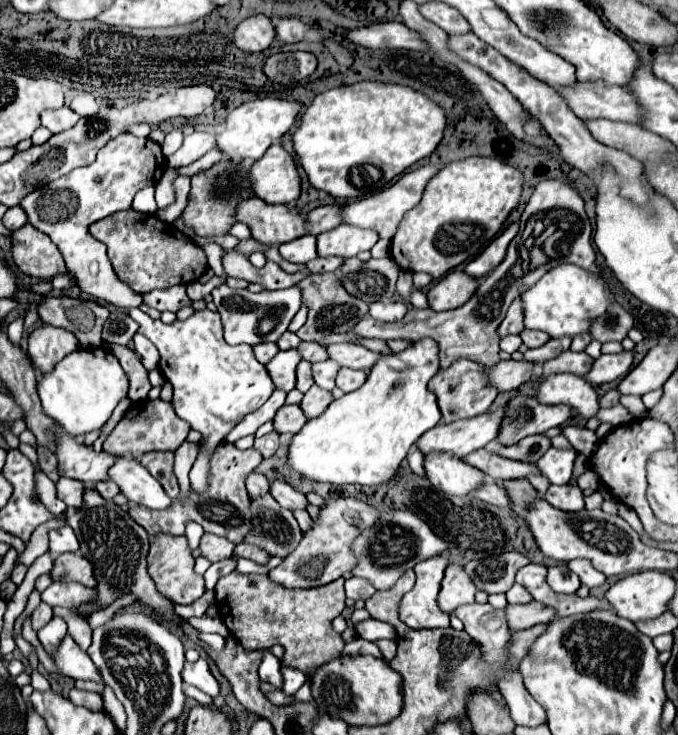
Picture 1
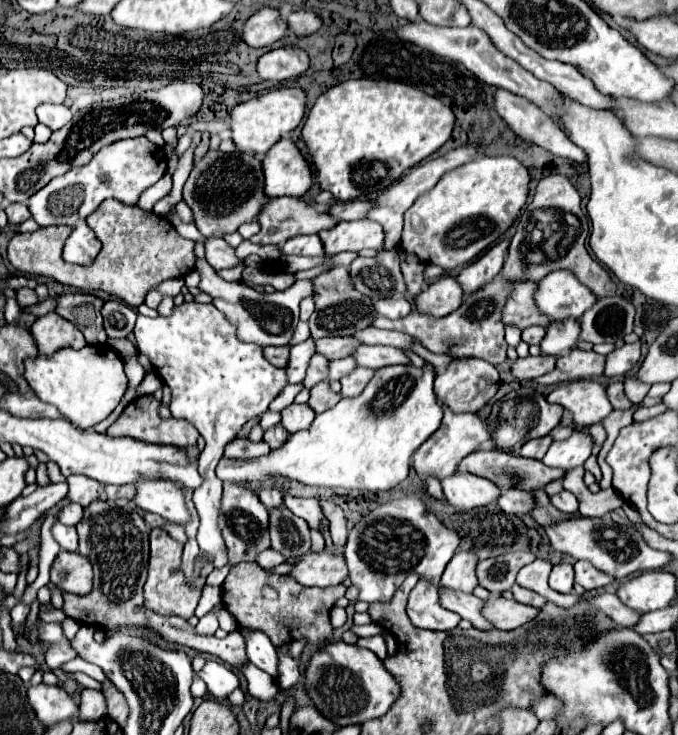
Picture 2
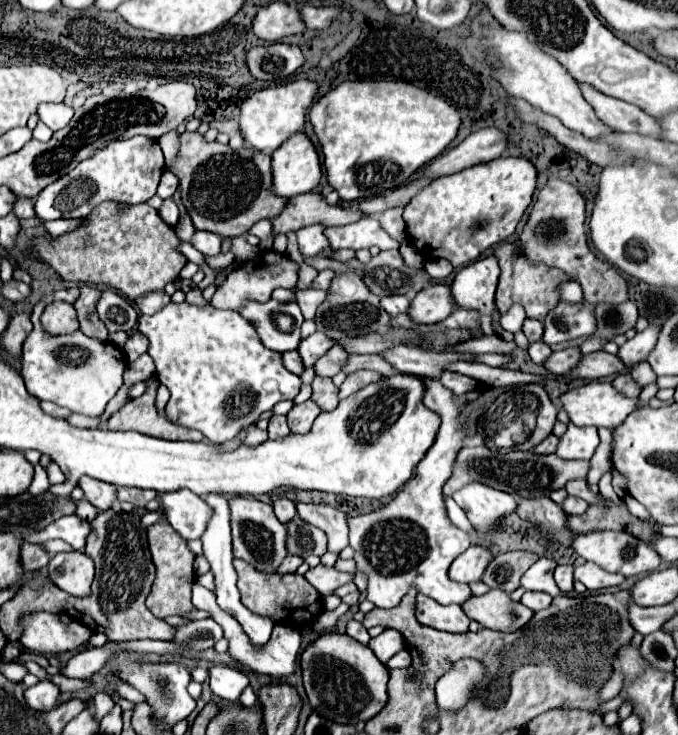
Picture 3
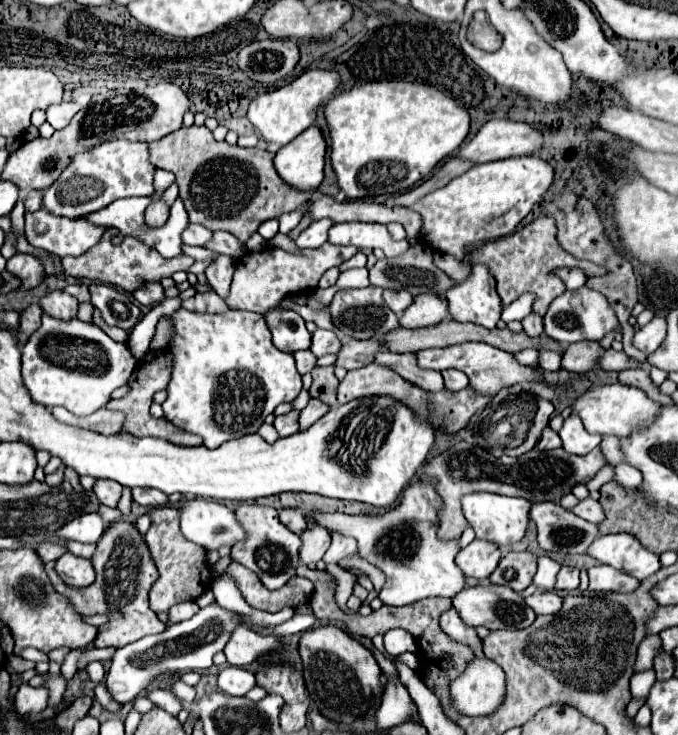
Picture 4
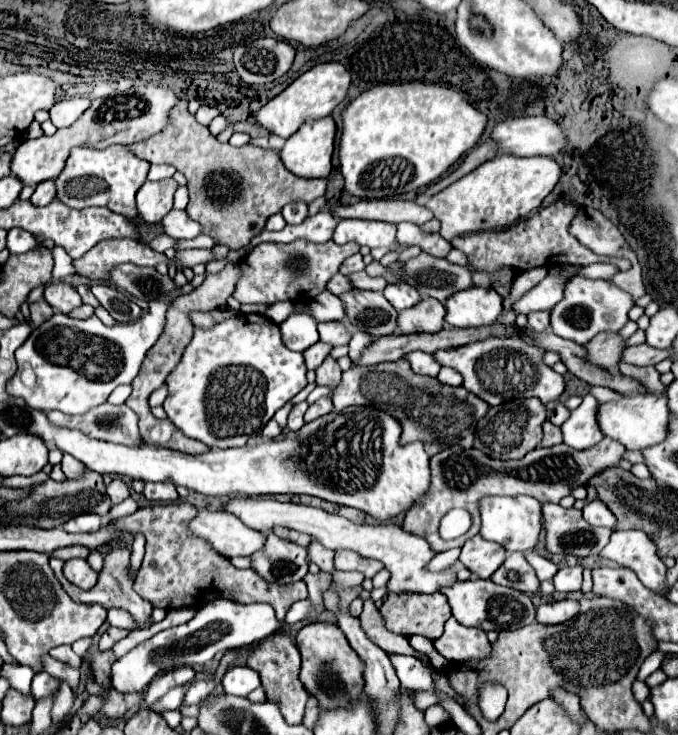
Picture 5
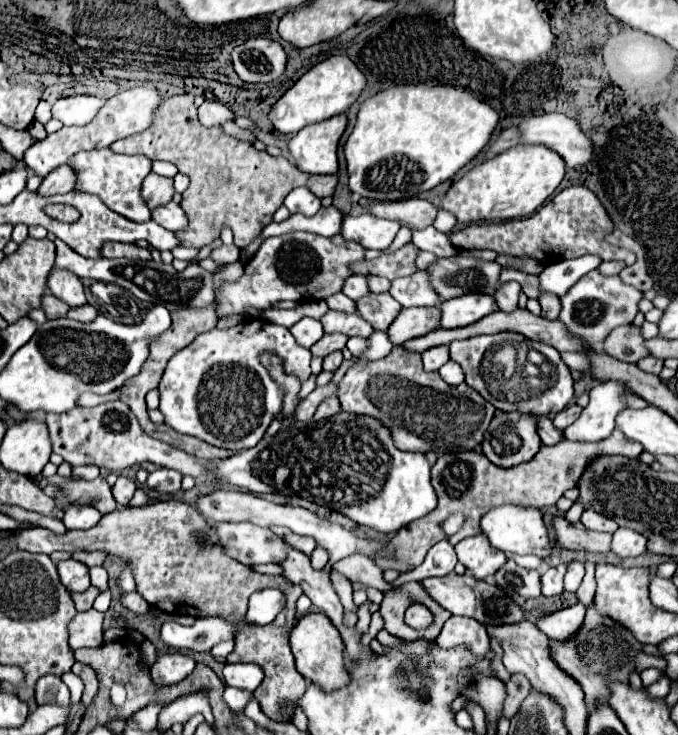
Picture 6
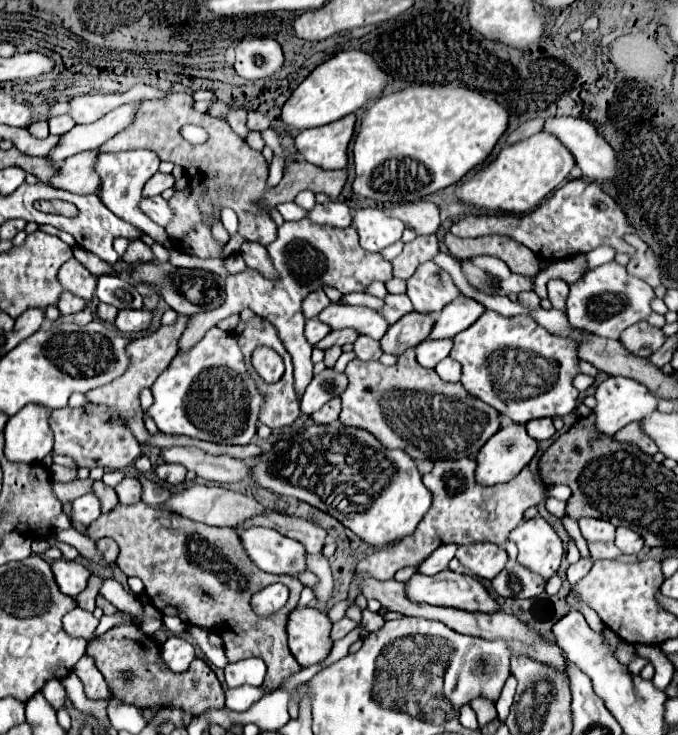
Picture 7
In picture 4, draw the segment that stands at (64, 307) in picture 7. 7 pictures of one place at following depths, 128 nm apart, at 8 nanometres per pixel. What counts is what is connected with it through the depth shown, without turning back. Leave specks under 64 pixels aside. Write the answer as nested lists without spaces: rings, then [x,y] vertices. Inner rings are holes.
[[[30,304],[22,312],[22,316],[20,316],[20,332],[22,332],[22,338],[28,338],[30,334],[36,332],[36,328],[40,328],[42,314],[44,314],[44,310],[38,304]]]

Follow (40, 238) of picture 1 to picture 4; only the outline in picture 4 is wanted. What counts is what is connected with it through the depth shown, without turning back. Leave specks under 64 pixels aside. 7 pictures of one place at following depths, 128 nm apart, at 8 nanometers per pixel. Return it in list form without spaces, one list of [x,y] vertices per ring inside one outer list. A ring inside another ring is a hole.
[[[154,190],[154,194],[150,198],[152,198],[152,202],[146,208],[146,224],[156,228],[156,226],[162,226],[166,222],[166,218],[168,218],[168,206],[162,200],[162,192],[160,190]],[[108,228],[104,232],[102,240],[96,246],[92,246],[86,254],[82,254],[78,258],[72,258],[72,256],[62,258],[64,274],[76,276],[76,278],[90,278],[90,280],[106,282],[106,284],[112,284],[112,286],[118,286],[118,288],[132,292],[148,280],[160,280],[162,276],[172,276],[178,270],[186,272],[194,264],[194,258],[184,256],[184,254],[166,260],[154,248],[142,244],[140,240],[134,240],[132,236],[124,236],[120,242],[114,242],[114,238],[118,238],[118,236],[120,236],[120,232],[116,232],[116,228]]]

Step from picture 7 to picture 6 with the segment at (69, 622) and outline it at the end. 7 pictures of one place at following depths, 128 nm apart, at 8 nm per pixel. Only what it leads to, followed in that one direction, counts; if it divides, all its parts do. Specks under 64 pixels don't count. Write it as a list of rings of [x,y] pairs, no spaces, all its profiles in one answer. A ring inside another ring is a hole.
[[[94,608],[86,612],[78,612],[68,624],[70,648],[78,650],[84,646],[100,646],[104,632],[102,622],[104,622],[104,614],[96,612]]]

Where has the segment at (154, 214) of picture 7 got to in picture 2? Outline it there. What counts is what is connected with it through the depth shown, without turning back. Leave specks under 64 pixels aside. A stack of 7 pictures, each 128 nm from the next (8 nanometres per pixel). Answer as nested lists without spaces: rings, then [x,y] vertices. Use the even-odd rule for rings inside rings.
[[[206,238],[204,248],[206,248],[206,260],[214,270],[232,268],[240,264],[240,260],[234,254],[234,248],[230,248],[222,238]]]

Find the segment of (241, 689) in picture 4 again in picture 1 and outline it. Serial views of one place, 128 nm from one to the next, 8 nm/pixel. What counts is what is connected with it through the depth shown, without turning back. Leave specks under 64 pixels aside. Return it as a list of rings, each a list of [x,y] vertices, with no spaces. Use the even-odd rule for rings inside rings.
[[[198,660],[198,662],[186,662],[184,666],[184,672],[182,672],[182,678],[186,684],[192,684],[204,692],[208,692],[210,696],[218,696],[220,694],[220,682],[212,676],[210,672],[210,666],[208,666],[208,660]]]

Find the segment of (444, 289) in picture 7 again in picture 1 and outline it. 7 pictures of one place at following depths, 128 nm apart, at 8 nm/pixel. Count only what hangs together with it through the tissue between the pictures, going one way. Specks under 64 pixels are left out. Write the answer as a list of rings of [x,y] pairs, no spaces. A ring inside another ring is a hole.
[[[374,302],[370,304],[370,316],[382,322],[396,322],[402,320],[408,312],[408,306],[404,302]]]

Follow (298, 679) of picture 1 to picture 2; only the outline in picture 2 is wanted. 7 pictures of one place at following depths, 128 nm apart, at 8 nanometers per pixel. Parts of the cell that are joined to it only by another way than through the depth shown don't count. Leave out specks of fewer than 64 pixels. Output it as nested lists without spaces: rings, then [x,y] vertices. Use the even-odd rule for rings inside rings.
[[[290,644],[278,646],[276,652],[278,652],[278,684],[282,690],[290,690],[300,678],[298,662],[290,656]]]

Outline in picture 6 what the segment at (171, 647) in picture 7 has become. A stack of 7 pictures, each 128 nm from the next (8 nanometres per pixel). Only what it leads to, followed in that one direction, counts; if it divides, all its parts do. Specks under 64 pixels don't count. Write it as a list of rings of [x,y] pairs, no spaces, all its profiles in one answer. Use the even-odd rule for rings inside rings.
[[[160,654],[156,664],[150,668],[150,674],[154,678],[154,682],[158,686],[164,686],[164,684],[176,684],[180,680],[184,680],[188,674],[192,674],[196,662],[192,656],[188,654]]]

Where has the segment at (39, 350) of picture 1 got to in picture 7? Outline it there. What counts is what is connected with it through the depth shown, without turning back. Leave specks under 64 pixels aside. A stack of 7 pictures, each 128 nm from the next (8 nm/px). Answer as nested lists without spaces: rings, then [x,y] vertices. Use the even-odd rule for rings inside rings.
[[[76,258],[68,260],[60,272],[58,272],[58,280],[60,284],[64,286],[64,290],[84,298],[84,300],[90,300],[94,296],[94,290],[96,290],[96,276],[86,268],[82,266]]]

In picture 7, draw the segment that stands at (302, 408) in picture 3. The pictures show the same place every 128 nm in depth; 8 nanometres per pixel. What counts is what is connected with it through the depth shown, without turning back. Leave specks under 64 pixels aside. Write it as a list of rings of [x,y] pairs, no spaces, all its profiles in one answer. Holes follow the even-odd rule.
[[[332,398],[330,402],[326,402],[320,410],[312,414],[312,420],[316,424],[330,424],[338,420],[338,414],[340,414],[340,398]]]

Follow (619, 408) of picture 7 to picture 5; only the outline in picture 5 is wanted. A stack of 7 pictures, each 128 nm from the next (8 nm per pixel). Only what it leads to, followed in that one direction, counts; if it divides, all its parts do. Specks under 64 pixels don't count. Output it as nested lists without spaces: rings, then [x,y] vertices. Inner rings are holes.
[[[586,394],[582,404],[572,410],[572,416],[562,424],[562,434],[564,434],[564,444],[584,450],[594,444],[598,444],[604,434],[600,432],[596,412],[598,412],[598,400],[592,394]]]

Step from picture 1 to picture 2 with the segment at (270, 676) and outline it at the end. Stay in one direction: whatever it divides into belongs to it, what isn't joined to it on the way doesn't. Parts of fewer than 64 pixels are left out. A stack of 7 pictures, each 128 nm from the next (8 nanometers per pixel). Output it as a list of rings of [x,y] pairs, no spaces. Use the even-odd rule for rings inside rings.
[[[238,628],[238,630],[240,634],[244,634],[244,640],[246,640],[248,662],[268,672],[270,676],[276,676],[278,674],[276,672],[278,656],[276,656],[276,646],[268,640],[268,636],[264,632],[254,632],[250,628]]]

